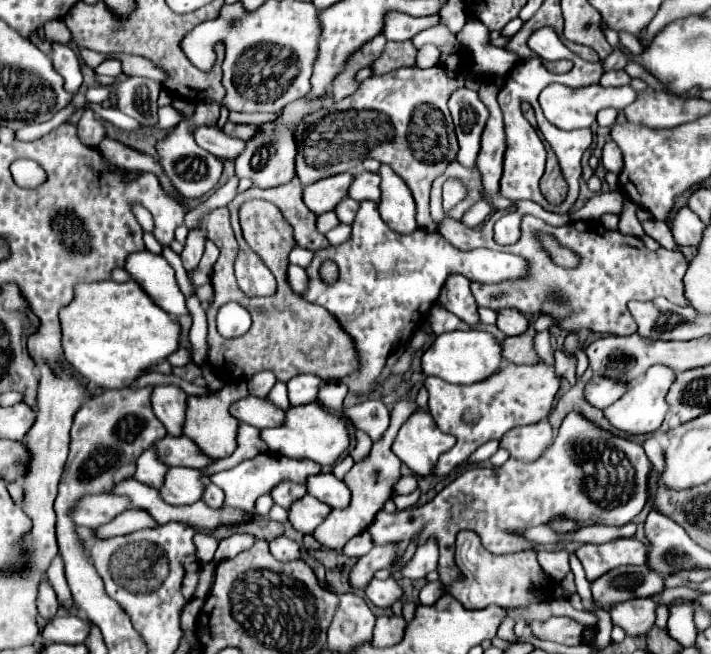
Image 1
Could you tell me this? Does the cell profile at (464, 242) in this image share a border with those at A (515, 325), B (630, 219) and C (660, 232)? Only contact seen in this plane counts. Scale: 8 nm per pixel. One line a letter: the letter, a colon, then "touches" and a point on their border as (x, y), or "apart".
A: touches (515, 310)
B: touches (628, 234)
C: touches (669, 247)

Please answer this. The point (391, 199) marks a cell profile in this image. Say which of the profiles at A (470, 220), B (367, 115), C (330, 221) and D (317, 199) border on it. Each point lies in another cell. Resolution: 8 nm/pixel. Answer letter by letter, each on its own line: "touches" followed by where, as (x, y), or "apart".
A: apart
B: touches (407, 186)
C: apart
D: apart

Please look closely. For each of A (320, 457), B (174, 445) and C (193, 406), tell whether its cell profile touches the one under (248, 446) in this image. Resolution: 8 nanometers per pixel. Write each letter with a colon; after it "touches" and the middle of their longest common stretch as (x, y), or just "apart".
A: touches (262, 441)
B: touches (207, 465)
C: touches (235, 447)

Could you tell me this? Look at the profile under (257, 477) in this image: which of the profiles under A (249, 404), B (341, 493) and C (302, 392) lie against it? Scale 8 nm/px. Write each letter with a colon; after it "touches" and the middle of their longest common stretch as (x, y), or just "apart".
A: apart
B: touches (311, 475)
C: apart

